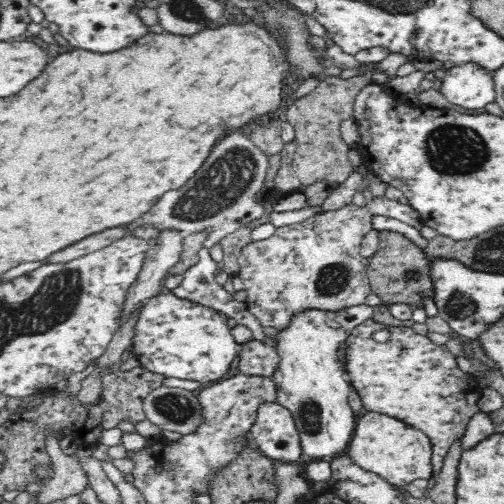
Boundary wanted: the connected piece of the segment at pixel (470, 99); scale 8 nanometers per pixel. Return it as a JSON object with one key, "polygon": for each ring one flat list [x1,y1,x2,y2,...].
{"polygon":[[462,65,448,70,437,87,452,104,468,110,476,110,494,102,491,74,482,72,482,69,474,65]]}

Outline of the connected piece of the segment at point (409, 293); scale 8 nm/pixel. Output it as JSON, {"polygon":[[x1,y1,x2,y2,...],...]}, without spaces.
{"polygon":[[390,231,379,232,379,247,368,258,367,278,370,290,377,294,383,304,408,304,416,310,424,306,424,300,430,298,436,302,437,287,434,276,434,257,431,257,421,244,405,238,402,234]]}

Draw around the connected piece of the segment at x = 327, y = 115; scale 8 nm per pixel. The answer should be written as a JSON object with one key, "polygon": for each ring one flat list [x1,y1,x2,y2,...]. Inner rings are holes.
{"polygon":[[372,72,365,76,326,77,305,96,289,102,287,121,295,128,296,152,293,167,303,188,316,183,324,183,326,191,342,184,352,173,352,166,347,159,348,144,339,134,338,123,352,115,354,101,358,90,364,83,371,82],[314,142,318,144,318,152,314,150]]}

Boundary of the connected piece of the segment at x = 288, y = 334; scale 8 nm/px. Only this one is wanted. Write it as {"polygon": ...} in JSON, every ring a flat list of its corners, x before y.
{"polygon":[[366,303,336,313,310,311,300,314,290,328,278,334,277,350,281,352,281,366,273,374,278,385,277,403,285,406,293,414,299,432,300,454,303,460,308,461,307,469,315,483,329,483,332,480,333,470,330,462,346,456,353,441,358,414,350,406,348,398,350,385,344,379,344,373,336,361,336,348,359,324,372,319,372,312,372,307]]}

